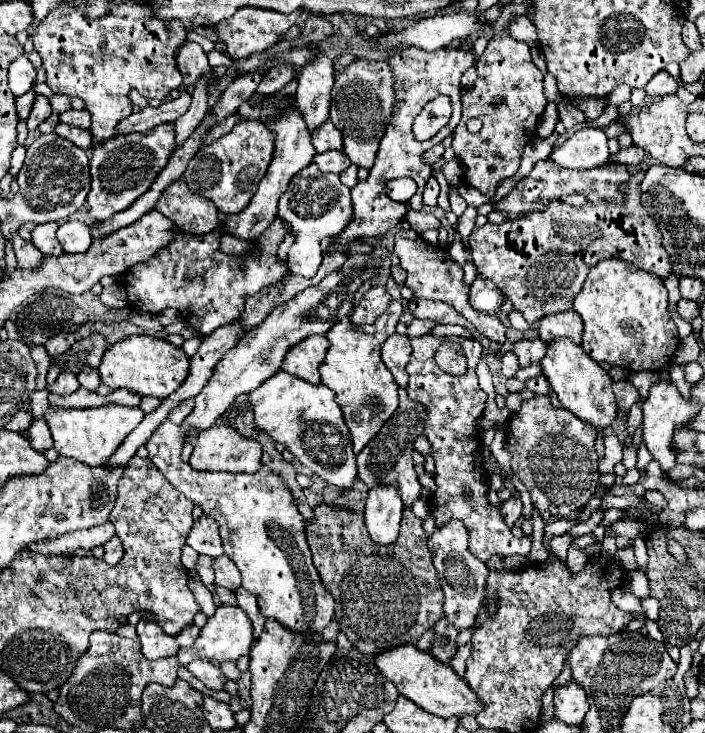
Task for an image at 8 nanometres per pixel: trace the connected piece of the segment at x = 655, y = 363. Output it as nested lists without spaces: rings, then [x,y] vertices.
[[[602,259],[598,261],[582,287],[582,291],[574,299],[574,311],[584,321],[584,335],[582,347],[594,361],[606,361],[610,365],[620,365],[628,371],[660,371],[662,367],[670,365],[672,355],[680,343],[676,323],[670,317],[668,309],[668,291],[664,281],[648,271],[626,263],[624,259]]]

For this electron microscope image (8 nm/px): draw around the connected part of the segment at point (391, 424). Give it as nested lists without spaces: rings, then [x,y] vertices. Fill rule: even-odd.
[[[400,389],[398,409],[382,425],[378,435],[374,435],[374,439],[358,455],[358,477],[366,483],[368,489],[376,487],[378,483],[396,485],[400,489],[404,505],[412,505],[420,497],[422,485],[416,479],[412,453],[414,453],[414,441],[424,433],[424,423],[426,423],[426,409],[418,401],[412,401],[404,389]]]

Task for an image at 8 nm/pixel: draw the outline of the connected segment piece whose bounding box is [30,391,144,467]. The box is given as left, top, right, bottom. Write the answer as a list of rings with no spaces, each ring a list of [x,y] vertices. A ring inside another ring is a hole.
[[[36,391],[30,395],[30,409],[32,417],[46,419],[52,439],[54,439],[54,449],[60,455],[74,457],[86,465],[98,467],[106,465],[110,455],[118,449],[118,445],[126,439],[126,435],[138,427],[142,421],[144,413],[140,407],[124,407],[124,405],[102,405],[102,407],[88,407],[88,409],[54,409],[50,401],[46,399],[46,391]]]

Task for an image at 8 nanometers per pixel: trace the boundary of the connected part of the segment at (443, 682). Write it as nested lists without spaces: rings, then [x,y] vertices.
[[[402,645],[392,647],[390,651],[382,651],[382,655],[374,655],[374,663],[382,675],[396,685],[396,689],[412,699],[418,707],[438,717],[462,717],[462,715],[476,715],[482,711],[482,703],[472,693],[468,683],[460,679],[450,665],[434,659],[428,651],[420,651],[416,645]]]

